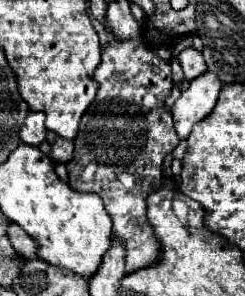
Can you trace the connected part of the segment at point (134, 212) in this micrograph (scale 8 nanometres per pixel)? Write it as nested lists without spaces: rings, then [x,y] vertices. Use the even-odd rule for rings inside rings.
[[[110,39],[102,49],[102,63],[94,79],[98,83],[98,93],[80,121],[78,137],[74,139],[74,157],[66,163],[68,183],[76,191],[92,191],[102,197],[116,235],[126,243],[126,273],[130,273],[160,257],[160,245],[146,219],[146,195],[160,185],[162,161],[180,141],[174,119],[164,105],[172,91],[172,73],[170,63],[156,57],[144,41],[116,43],[116,39]],[[90,163],[96,163],[96,173],[90,181],[82,181],[80,173]],[[124,175],[134,179],[132,189],[122,181]]]

